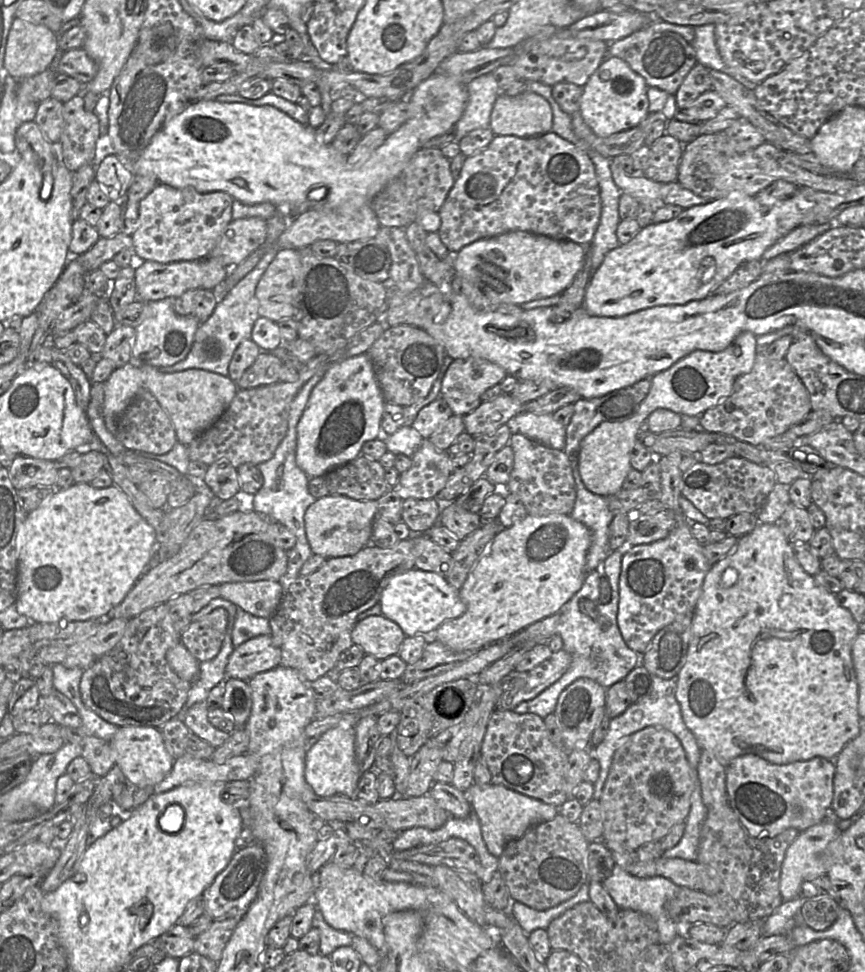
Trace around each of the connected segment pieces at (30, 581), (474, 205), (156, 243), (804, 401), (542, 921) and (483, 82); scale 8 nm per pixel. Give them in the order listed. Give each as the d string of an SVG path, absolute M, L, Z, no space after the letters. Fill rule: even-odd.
M74 483L66 489L55 489L37 509L27 514L18 532L16 609L40 623L84 621L108 615L125 599L145 573L152 555L159 550L155 530L115 485L95 488L90 483Z
M551 131L532 138L494 136L487 147L465 159L438 214L441 218L438 234L450 253L457 253L477 240L512 231L589 246L601 215L595 167L585 152Z
M159 183L139 202L139 227L132 235L135 254L163 264L205 258L232 221L233 201L223 191L201 193L192 187L179 189Z
M760 351L751 371L734 383L731 395L700 416L700 429L723 433L754 446L785 433L812 411L810 394L787 360L770 360Z
M585 883L575 896L547 910L535 910L521 902L512 901L507 912L527 934L536 929L547 930L550 923L575 905L590 901L589 884Z
M491 73L473 79L466 86L468 103L453 129L455 142L473 130L489 127L494 103L500 94L500 88Z

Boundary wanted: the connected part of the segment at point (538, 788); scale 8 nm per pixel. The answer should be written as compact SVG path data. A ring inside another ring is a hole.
M496 709L487 724L481 756L491 773L492 784L503 785L557 808L569 799L564 781L568 752L553 744L543 718L536 714Z

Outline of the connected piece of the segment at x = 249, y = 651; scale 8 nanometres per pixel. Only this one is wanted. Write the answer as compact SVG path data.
M271 635L254 637L231 653L225 678L249 681L258 673L268 671L280 665L281 650L273 643Z

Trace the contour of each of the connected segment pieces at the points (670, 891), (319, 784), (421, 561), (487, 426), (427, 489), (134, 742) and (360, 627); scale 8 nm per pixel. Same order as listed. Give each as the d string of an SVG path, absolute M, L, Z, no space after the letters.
M615 865L612 874L603 881L602 885L620 909L638 911L651 916L655 920L660 944L670 944L679 934L683 934L686 929L684 924L674 922L665 910L667 901L681 889L681 886L674 884L671 880L662 876L639 878Z
M339 725L326 731L306 752L304 776L313 792L321 797L342 794L354 797L362 775L356 761L355 727Z
M428 534L415 535L415 568L435 572L446 579L452 554L436 544Z
M502 393L489 402L482 402L463 417L465 432L470 435L493 435L510 419L524 412L524 405L511 395Z
M423 440L422 445L411 457L411 467L406 472L400 474L399 479L393 489L402 500L414 499L434 499L445 487L445 484L452 473L451 455L448 451L441 451L428 440Z
M123 726L110 740L115 753L115 763L124 777L137 788L152 787L160 783L172 770L174 758L166 749L164 739L157 727Z
M382 614L358 621L351 631L352 642L379 661L397 655L405 637L400 626Z

